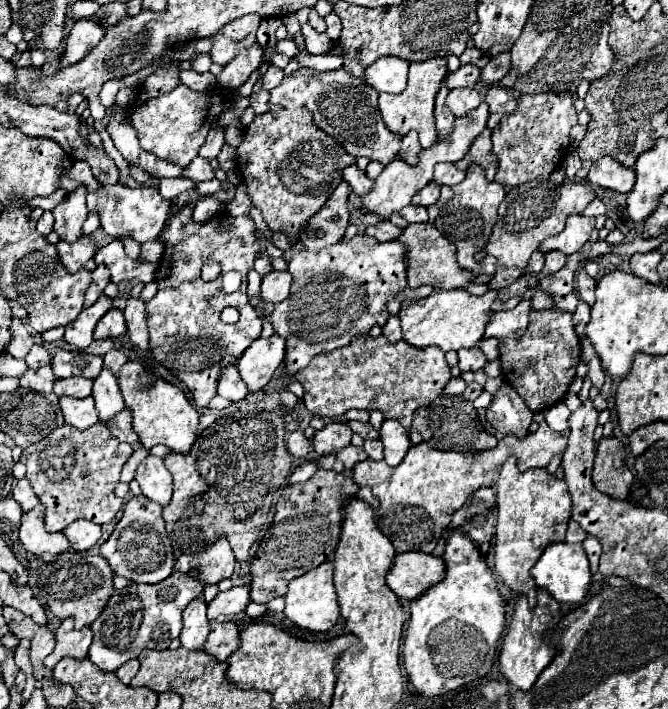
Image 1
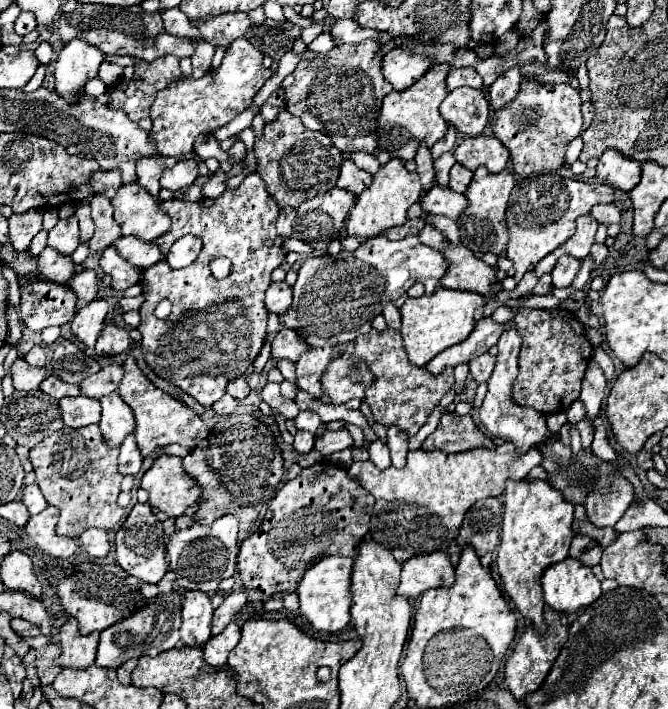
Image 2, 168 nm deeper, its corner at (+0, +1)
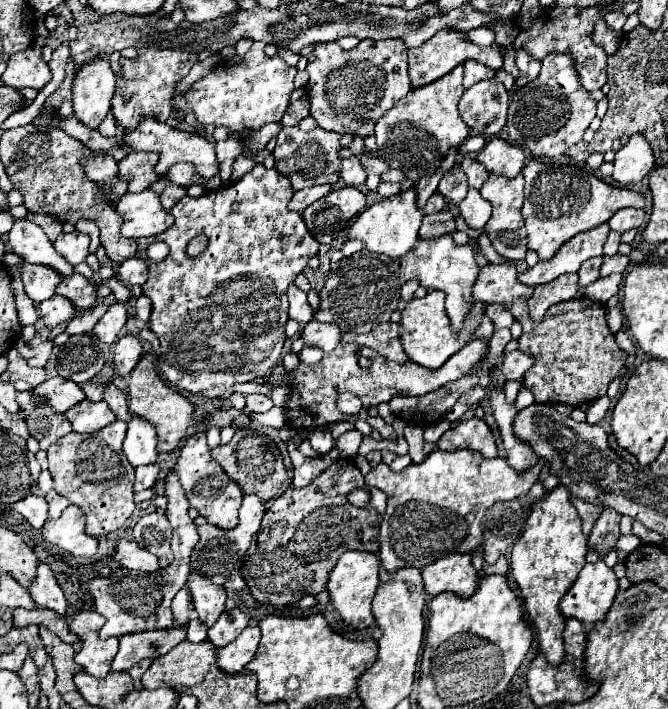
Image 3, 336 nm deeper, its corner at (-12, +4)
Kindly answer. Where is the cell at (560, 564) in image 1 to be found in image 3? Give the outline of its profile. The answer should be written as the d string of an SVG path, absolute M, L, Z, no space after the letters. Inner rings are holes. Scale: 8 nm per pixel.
M602 562L586 564L560 602L560 610L566 618L576 618L584 624L596 624L606 618L614 596L618 592L616 574Z

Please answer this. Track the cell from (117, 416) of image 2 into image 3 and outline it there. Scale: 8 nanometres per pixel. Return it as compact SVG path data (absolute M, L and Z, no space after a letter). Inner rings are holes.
M132 416L128 422L128 434L124 440L124 454L132 466L154 464L158 458L156 452L156 430L150 422Z

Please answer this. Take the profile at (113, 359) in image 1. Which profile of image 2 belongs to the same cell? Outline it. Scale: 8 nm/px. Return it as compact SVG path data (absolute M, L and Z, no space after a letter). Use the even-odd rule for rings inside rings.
M104 365L98 373L86 377L80 383L80 393L86 395L86 397L100 399L100 397L118 389L122 375L124 375L122 365Z

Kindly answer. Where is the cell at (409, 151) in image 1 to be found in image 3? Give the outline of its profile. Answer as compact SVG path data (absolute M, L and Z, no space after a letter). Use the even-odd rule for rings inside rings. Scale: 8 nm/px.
M452 168L440 182L438 186L438 194L442 194L448 202L452 204L460 204L460 200L464 200L464 196L468 194L468 182L466 176L460 168Z

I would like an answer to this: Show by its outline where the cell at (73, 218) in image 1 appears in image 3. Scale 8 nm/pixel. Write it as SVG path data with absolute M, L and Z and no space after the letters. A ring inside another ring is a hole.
M74 230L72 234L60 234L54 242L54 248L66 262L76 266L76 264L86 260L88 244L90 244L88 234L82 234L82 232Z

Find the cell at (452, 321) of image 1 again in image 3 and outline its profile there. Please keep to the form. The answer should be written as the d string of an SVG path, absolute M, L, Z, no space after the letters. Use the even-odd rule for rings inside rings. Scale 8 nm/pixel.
M430 292L424 298L412 298L406 308L402 310L402 320L400 320L400 340L402 340L402 348L408 354L408 358L420 366L426 368L440 368L452 354L456 354L466 340L472 336L472 332L476 330L478 322L480 322L480 304L474 306L470 318L464 324L464 330L460 332L460 336L454 334L446 308L444 308L444 294L442 292Z

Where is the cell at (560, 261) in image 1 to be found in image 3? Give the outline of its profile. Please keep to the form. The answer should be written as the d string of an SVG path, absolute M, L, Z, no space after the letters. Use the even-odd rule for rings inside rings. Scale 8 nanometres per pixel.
M596 256L592 260L586 260L582 264L582 268L578 270L578 276L580 276L580 286L586 288L588 284L596 282L600 278L600 266L602 266L602 256Z

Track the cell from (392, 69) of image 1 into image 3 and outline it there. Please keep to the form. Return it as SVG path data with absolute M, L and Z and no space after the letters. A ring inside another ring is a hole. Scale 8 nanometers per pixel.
M450 28L450 30L440 30L436 32L430 40L426 40L422 46L408 50L408 72L410 72L410 82L412 88L418 86L426 86L442 76L446 76L448 72L452 72L452 68L456 68L458 64L464 64L466 60L476 60L482 64L488 64L492 70L500 70L504 66L504 56L502 56L502 46L500 44L490 44L486 48L476 46L474 42L466 40L464 32Z

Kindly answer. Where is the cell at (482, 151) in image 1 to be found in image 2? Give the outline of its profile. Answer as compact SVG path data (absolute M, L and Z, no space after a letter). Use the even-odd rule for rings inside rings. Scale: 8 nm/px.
M492 135L466 137L456 147L454 157L470 171L476 171L480 165L484 165L488 171L500 173L508 165L508 149L504 149L504 145Z

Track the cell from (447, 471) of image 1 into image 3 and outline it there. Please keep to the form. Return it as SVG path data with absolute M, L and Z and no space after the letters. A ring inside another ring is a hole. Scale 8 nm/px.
M434 450L422 464L410 464L402 472L392 472L384 462L370 470L366 476L368 486L380 488L388 496L388 508L380 524L380 560L386 572L394 572L400 568L418 568L436 562L438 558L444 558L448 554L468 554L476 550L482 542L482 516L488 510L488 506L496 504L498 500L512 500L522 494L528 494L532 484L538 480L538 474L544 466L544 460L540 460L534 468L528 472L514 472L504 458L482 458L476 450L454 450L454 452L442 452Z

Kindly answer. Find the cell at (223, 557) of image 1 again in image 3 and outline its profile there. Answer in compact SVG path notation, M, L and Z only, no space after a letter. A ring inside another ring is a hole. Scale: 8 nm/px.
M244 496L242 508L240 508L240 522L234 530L220 530L220 528L214 528L212 524L198 526L200 540L192 552L190 568L210 578L214 584L222 584L228 576L238 574L242 568L242 560L246 556L246 550L250 546L250 540L258 532L264 514L266 514L266 504L258 496Z

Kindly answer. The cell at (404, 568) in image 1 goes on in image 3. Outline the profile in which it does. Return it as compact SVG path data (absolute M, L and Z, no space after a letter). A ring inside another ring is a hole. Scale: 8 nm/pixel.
M450 554L436 560L422 570L424 590L430 596L442 592L454 592L460 598L470 598L480 580L480 572L472 566L470 554Z

